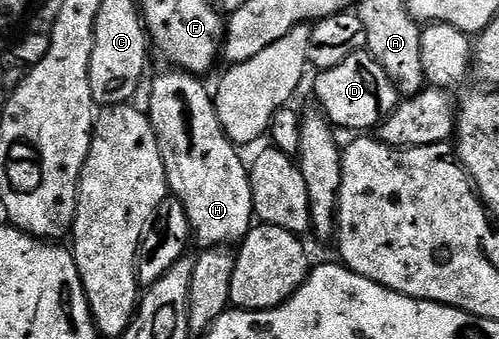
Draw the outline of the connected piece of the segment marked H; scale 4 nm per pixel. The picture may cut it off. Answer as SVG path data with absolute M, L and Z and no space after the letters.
M165 69L165 72L159 74L151 85L147 114L154 135L157 136L162 162L165 163L168 190L185 207L194 244L197 243L198 248L204 250L242 242L253 227L255 204L246 160L241 159L240 150L224 134L214 96L210 88L207 89L200 81L202 80L198 76L183 70Z

